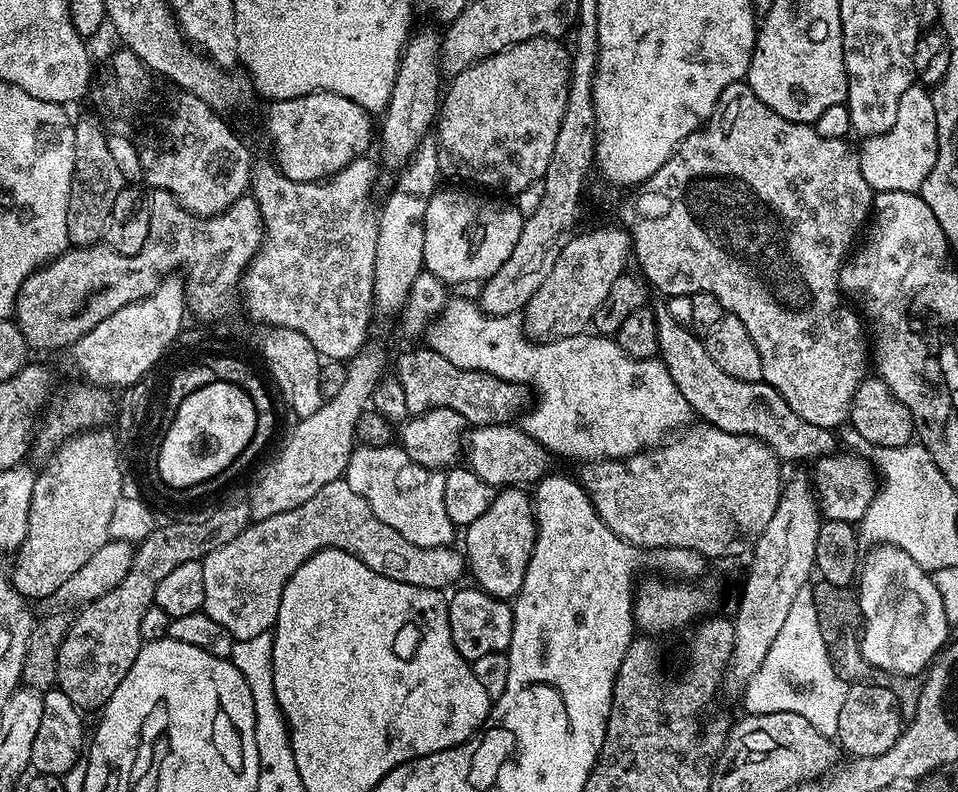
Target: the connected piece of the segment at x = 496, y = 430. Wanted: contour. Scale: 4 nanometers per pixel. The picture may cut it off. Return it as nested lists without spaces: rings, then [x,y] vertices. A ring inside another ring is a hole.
[[[515,423],[481,424],[473,427],[466,436],[466,464],[482,482],[497,490],[517,486],[532,486],[549,475],[550,453],[533,436],[526,434],[523,427]]]

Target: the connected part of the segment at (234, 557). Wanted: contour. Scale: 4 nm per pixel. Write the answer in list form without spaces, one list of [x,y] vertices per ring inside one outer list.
[[[341,478],[330,482],[330,486],[322,486],[310,502],[294,506],[294,510],[249,523],[238,538],[204,557],[200,561],[206,590],[203,612],[214,618],[218,626],[226,626],[233,641],[254,638],[269,631],[276,623],[286,582],[290,582],[294,570],[298,570],[302,562],[323,548],[349,552],[370,566],[370,570],[394,578],[394,582],[406,582],[419,588],[451,589],[457,583],[455,580],[466,572],[463,551],[455,552],[452,546],[419,548],[406,542],[398,530],[390,530],[386,522],[376,517],[366,498],[354,494],[347,480]]]

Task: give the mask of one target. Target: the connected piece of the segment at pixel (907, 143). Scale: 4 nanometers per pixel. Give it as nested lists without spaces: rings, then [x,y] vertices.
[[[924,86],[906,90],[902,102],[898,102],[898,118],[894,118],[890,130],[869,136],[861,144],[864,145],[858,148],[858,155],[862,178],[866,178],[873,193],[886,190],[919,192],[938,158],[938,126],[931,91]]]

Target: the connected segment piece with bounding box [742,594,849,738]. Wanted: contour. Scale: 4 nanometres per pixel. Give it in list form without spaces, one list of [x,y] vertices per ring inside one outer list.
[[[801,594],[790,605],[786,623],[778,630],[778,638],[774,638],[762,666],[758,666],[758,674],[742,689],[743,711],[750,716],[779,712],[799,714],[818,734],[835,737],[838,713],[842,711],[842,702],[846,702],[849,685],[835,673],[826,650],[819,633],[814,598],[811,594]]]

